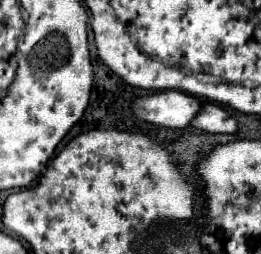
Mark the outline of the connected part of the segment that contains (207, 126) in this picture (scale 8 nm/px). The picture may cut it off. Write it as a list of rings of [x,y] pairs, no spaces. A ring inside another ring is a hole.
[[[204,102],[204,108],[200,110],[200,116],[196,116],[192,126],[212,134],[236,134],[240,130],[238,118],[212,102]]]

